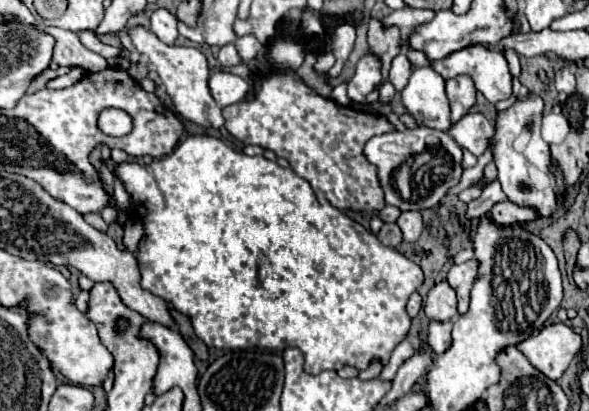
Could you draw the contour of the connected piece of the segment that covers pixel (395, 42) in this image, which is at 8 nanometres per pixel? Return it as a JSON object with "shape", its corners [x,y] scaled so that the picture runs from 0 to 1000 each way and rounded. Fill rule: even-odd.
{"shape":[[[628,46],[625,56],[625,109],[628,129],[649,153],[649,202],[659,192],[666,144],[683,124],[683,90],[676,66],[652,71],[642,46]]]}

